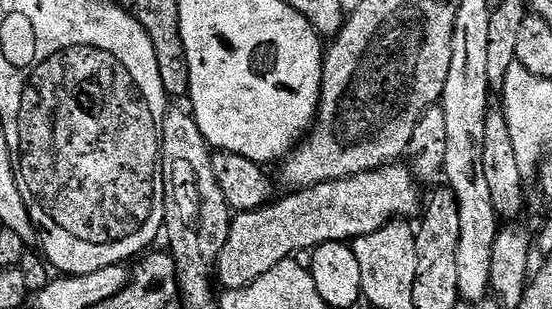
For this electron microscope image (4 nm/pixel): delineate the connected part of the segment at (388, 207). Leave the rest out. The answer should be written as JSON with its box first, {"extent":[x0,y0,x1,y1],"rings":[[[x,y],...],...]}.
{"extent":[214,162,421,290],"rings":[[[396,162],[387,164],[384,168],[369,170],[365,174],[353,174],[349,178],[326,180],[324,184],[312,188],[301,188],[287,194],[291,196],[283,196],[280,200],[278,197],[274,202],[264,204],[262,208],[252,212],[240,212],[231,221],[228,241],[216,262],[214,275],[217,277],[218,287],[223,290],[244,288],[261,278],[261,274],[269,274],[273,266],[299,254],[295,252],[306,253],[320,248],[325,242],[354,242],[365,234],[373,234],[373,230],[379,230],[391,220],[418,217],[421,212],[419,189],[420,185],[411,175],[410,167],[406,163]]]}

